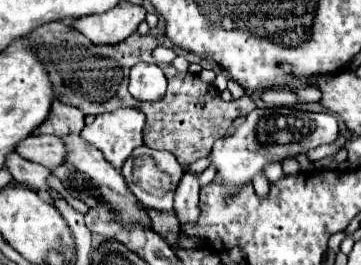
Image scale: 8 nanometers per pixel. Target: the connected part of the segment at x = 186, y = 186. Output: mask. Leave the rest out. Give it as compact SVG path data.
M184 167L184 177L180 179L180 187L176 187L176 197L174 197L174 211L182 225L196 221L196 217L200 215L198 191L200 191L198 175L190 173L190 169Z

